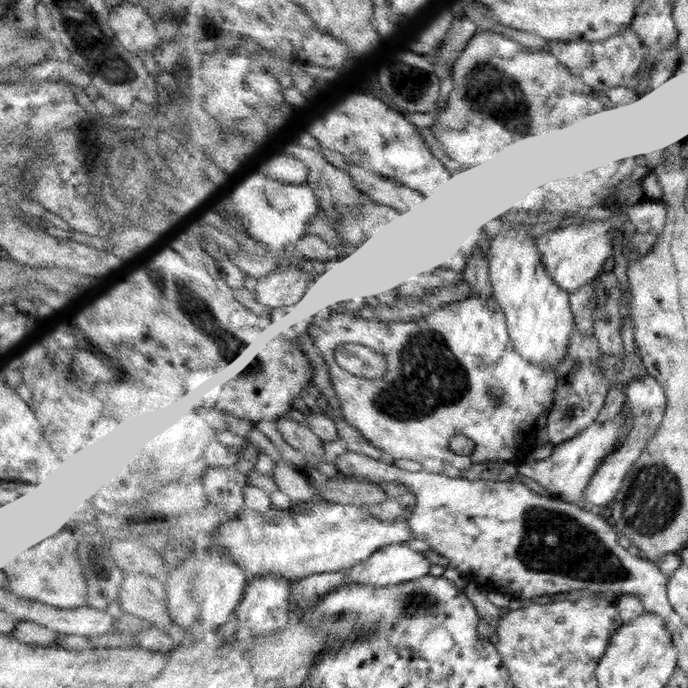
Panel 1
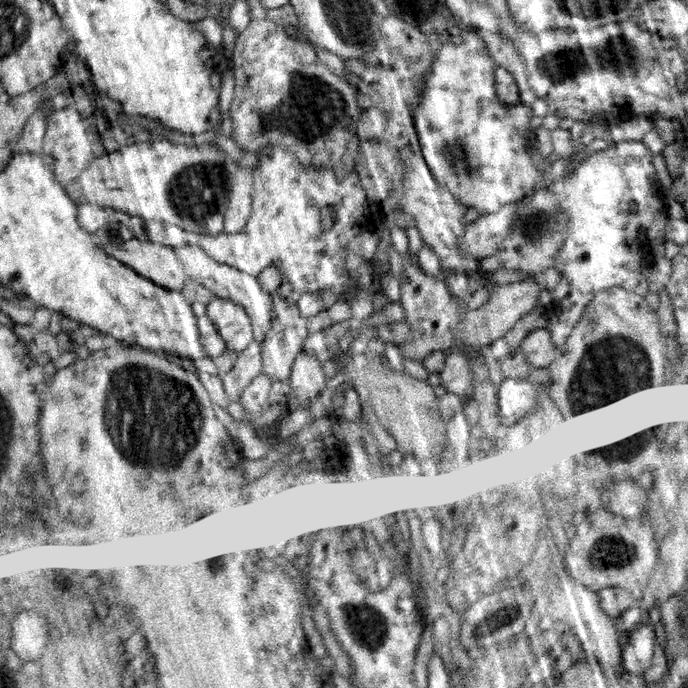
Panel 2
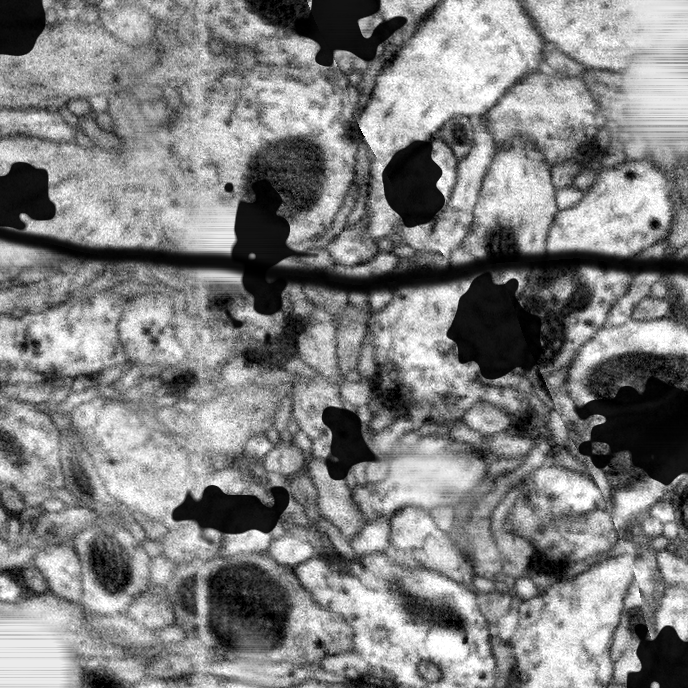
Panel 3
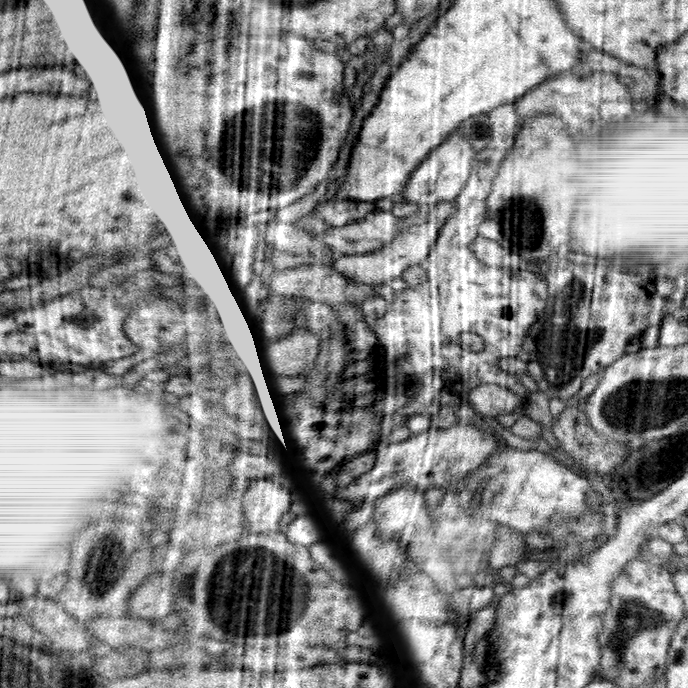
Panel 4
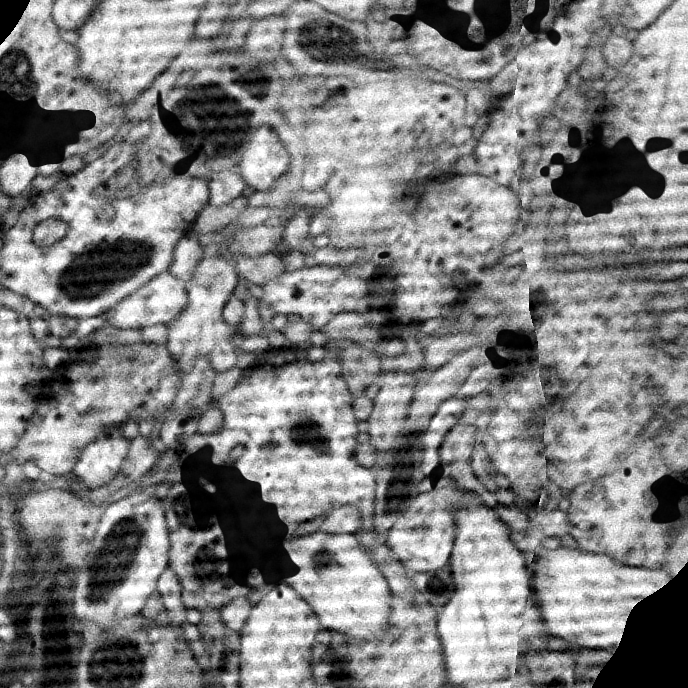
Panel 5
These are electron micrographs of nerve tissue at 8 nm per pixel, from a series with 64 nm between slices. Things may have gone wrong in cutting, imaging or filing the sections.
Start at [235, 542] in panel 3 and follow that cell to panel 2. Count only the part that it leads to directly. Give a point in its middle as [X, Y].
[517, 397]

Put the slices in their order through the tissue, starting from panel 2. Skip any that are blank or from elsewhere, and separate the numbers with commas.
2, 4, 3, 5, 1

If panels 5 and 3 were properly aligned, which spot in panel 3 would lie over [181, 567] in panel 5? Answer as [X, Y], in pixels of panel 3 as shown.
[596, 314]

